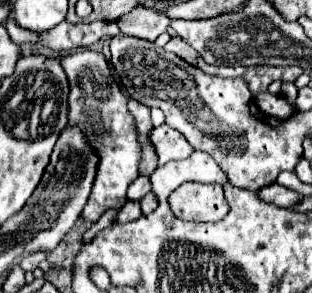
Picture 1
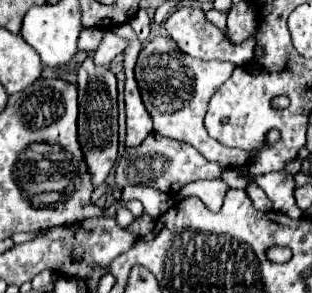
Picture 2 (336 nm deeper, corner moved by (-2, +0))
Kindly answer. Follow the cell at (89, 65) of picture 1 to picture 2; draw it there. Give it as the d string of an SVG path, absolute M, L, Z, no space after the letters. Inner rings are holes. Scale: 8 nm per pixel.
M105 32L103 40L101 40L101 44L99 44L99 48L97 48L95 56L93 56L93 62L95 62L97 66L109 66L111 60L113 60L117 54L121 54L125 46L127 46L127 42L125 42L123 38L119 38L119 36L113 34L113 32Z

